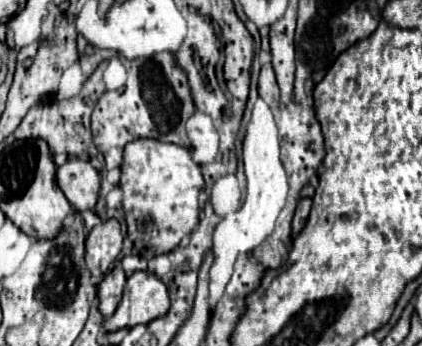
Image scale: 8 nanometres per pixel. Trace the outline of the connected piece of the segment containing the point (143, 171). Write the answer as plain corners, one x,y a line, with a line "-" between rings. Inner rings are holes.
135,139
125,145
123,165
121,165
121,183
123,189
123,209
127,219
127,235
135,245
135,251
143,259
151,259
161,253
173,251
181,239
195,229
199,223
199,193
203,189
201,167
191,159
187,147
175,143
163,143
155,139

